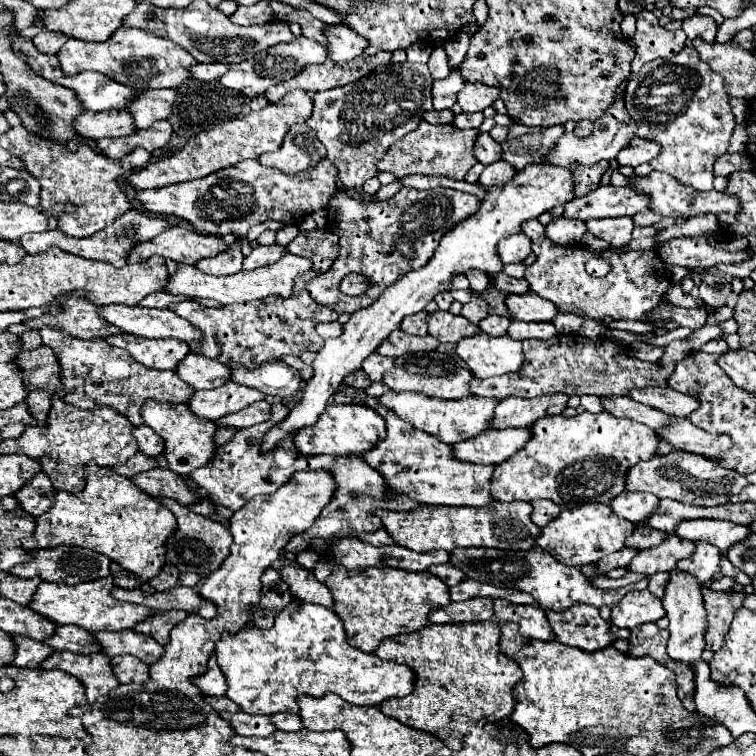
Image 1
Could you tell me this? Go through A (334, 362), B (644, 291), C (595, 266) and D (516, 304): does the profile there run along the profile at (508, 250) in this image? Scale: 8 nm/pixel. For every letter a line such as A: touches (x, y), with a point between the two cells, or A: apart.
A: touches (498, 244)
B: touches (529, 238)
C: apart
D: apart

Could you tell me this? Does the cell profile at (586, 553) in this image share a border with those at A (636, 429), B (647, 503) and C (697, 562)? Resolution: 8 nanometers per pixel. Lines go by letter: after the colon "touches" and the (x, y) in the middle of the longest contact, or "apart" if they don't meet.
A: touches (585, 503)
B: touches (620, 516)
C: apart

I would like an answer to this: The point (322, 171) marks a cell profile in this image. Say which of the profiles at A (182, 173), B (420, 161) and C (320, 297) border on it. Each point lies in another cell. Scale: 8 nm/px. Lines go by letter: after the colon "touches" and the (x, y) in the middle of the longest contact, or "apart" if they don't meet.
A: touches (197, 178)
B: apart
C: touches (331, 197)

